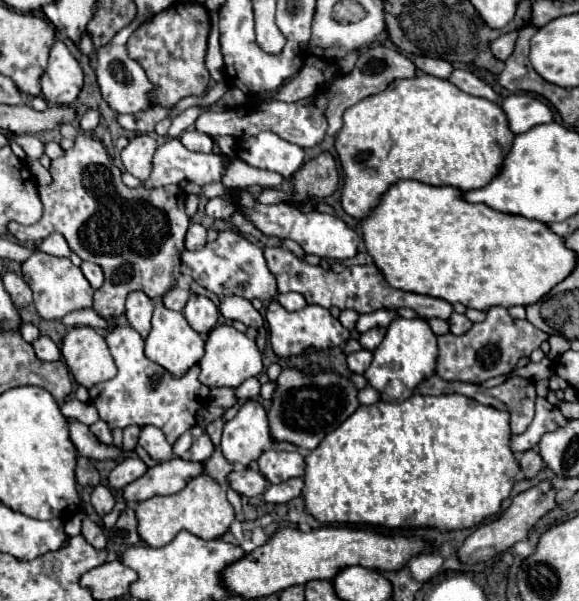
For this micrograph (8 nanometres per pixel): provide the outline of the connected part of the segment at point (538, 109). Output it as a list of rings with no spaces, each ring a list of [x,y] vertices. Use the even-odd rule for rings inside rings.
[[[525,93],[505,97],[501,107],[503,107],[503,111],[509,119],[509,127],[515,135],[529,131],[529,127],[553,121],[553,111],[549,109],[549,105],[545,105],[543,101],[539,101],[531,95],[525,95]]]

